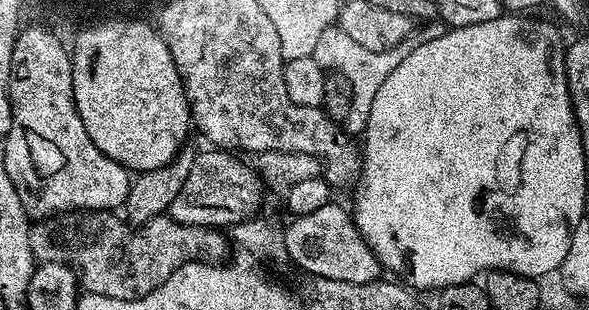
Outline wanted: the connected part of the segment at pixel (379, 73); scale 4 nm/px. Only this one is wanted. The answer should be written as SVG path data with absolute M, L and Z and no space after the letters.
M431 20L424 23L423 29L418 33L411 34L403 44L397 46L393 50L385 50L383 53L372 52L369 48L364 48L343 32L337 25L328 26L323 30L319 41L315 44L312 58L318 62L320 67L326 72L341 74L348 78L348 82L352 84L352 104L351 112L345 117L343 123L344 133L348 137L358 137L362 135L369 126L371 105L377 92L379 92L380 85L384 83L391 72L395 70L402 63L403 59L411 54L419 46L419 44L427 44L430 40L439 39L440 36L446 34L448 27L440 20Z

